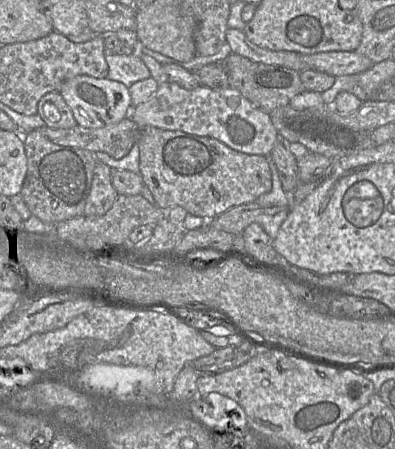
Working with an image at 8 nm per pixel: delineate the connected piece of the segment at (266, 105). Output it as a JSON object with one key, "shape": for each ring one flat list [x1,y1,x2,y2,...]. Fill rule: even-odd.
{"shape":[[230,53,223,65,228,74,229,87,239,91,256,108,268,114,287,106,292,98,305,91,301,72,291,68,255,62,235,53]]}

